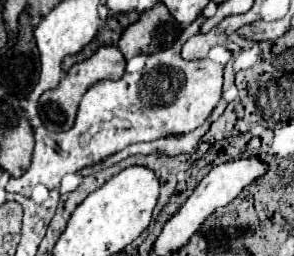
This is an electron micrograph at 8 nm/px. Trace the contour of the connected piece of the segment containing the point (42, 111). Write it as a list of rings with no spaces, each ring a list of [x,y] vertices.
[[[115,45],[109,47],[99,47],[89,59],[75,63],[67,75],[59,81],[57,87],[45,91],[39,99],[39,117],[43,121],[43,125],[51,131],[67,131],[73,125],[75,113],[77,113],[77,105],[81,101],[81,95],[97,81],[101,79],[119,79],[125,73],[125,57],[121,55],[121,51]]]

